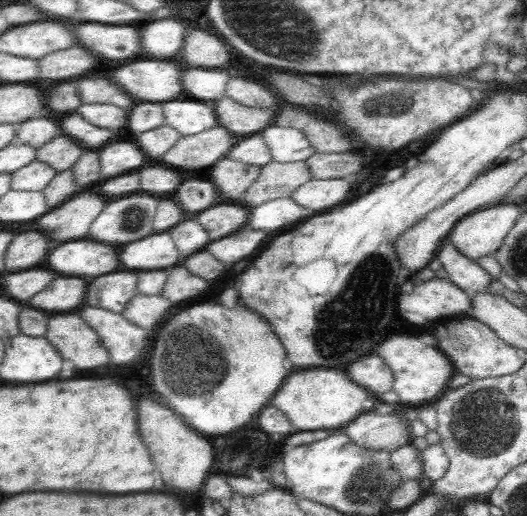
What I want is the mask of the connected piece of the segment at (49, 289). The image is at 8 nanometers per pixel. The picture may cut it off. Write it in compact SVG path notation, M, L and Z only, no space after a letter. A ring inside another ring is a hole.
M52 278L52 282L26 302L26 306L44 311L76 312L84 301L87 280L82 278Z

